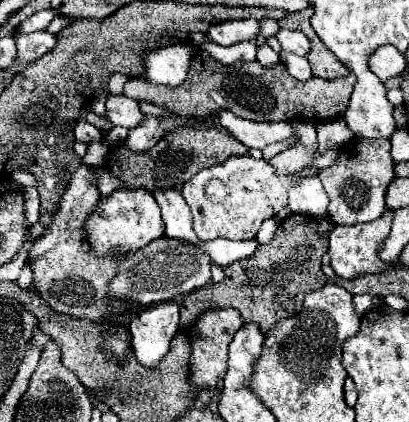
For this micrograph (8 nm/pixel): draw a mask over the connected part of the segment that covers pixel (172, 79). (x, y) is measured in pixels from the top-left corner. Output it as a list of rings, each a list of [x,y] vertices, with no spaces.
[[[174,44],[146,54],[146,80],[152,84],[180,86],[188,74],[192,50],[188,44]]]

